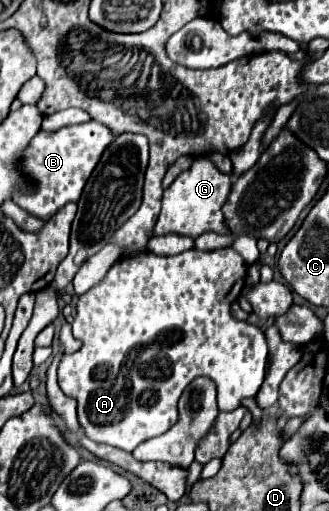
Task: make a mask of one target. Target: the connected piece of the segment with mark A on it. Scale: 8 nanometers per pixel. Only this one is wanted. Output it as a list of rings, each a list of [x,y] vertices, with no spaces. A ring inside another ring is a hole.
[[[223,247],[223,249],[215,249],[215,251],[187,249],[187,251],[183,251],[179,255],[173,255],[173,257],[159,257],[159,255],[153,255],[153,253],[145,251],[145,253],[139,253],[139,255],[131,257],[131,259],[119,259],[109,269],[107,277],[99,285],[95,285],[93,289],[89,289],[85,295],[81,295],[77,299],[77,315],[75,315],[75,321],[73,321],[73,337],[81,339],[83,347],[73,355],[63,355],[63,359],[59,363],[59,385],[61,385],[63,393],[77,399],[77,403],[79,403],[79,407],[77,407],[79,423],[81,423],[85,435],[91,441],[107,443],[107,445],[113,445],[113,447],[119,447],[119,449],[125,449],[125,451],[133,451],[139,443],[165,433],[169,427],[177,423],[177,415],[179,415],[177,401],[179,401],[183,389],[199,375],[207,376],[215,381],[215,385],[217,385],[217,401],[219,401],[221,411],[231,411],[231,409],[241,405],[241,399],[255,397],[255,393],[259,391],[259,387],[263,383],[263,377],[265,377],[265,361],[267,361],[265,335],[257,325],[237,321],[229,313],[231,303],[239,297],[239,293],[241,293],[241,289],[245,285],[245,271],[247,271],[245,261],[231,247]],[[119,373],[127,373],[125,375],[127,379],[125,379],[123,387],[117,381]]]

